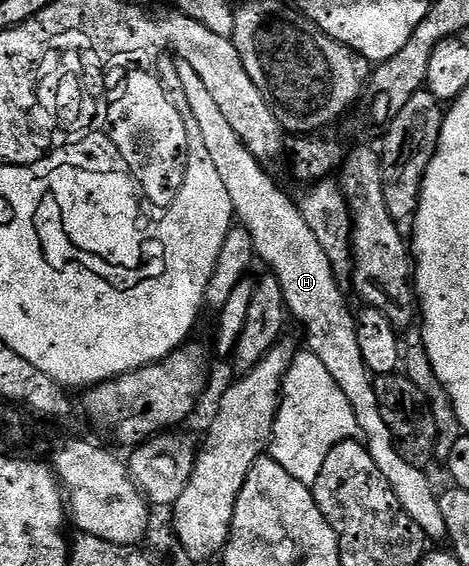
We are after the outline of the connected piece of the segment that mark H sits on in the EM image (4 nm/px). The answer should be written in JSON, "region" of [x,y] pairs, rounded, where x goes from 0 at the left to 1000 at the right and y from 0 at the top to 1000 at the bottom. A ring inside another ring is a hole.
{"region":[[[377,106],[375,117],[382,152],[390,152],[390,182],[416,207],[416,223],[424,223],[424,237],[467,299],[475,329],[484,329],[499,383],[512,401],[535,413],[546,458],[554,465],[559,459],[574,472],[567,475],[595,498],[614,557],[650,572],[657,620],[674,625],[680,640],[697,647],[697,661],[706,661],[723,689],[740,696],[740,710],[748,710],[748,724],[757,724],[768,769],[778,769],[774,783],[787,793],[791,809],[800,809],[800,823],[808,823],[817,845],[834,852],[842,880],[851,880],[859,901],[868,901],[872,913],[889,924],[893,936],[902,936],[908,951],[917,956],[947,956],[953,949],[953,922],[945,922],[945,901],[936,901],[934,871],[923,871],[923,855],[906,843],[913,839],[900,829],[876,823],[876,816],[855,807],[834,760],[825,760],[825,746],[817,746],[817,731],[808,731],[808,703],[800,703],[795,687],[797,666],[783,654],[774,625],[765,620],[755,546],[744,546],[736,532],[738,518],[706,477],[706,463],[697,463],[697,449],[689,449],[689,435],[680,435],[680,420],[672,420],[663,399],[655,399],[629,353],[612,346],[565,306],[567,292],[548,283],[535,265],[518,258],[510,237],[493,230],[484,208],[450,175],[450,164],[424,140],[424,131],[416,131],[407,110]]]}

